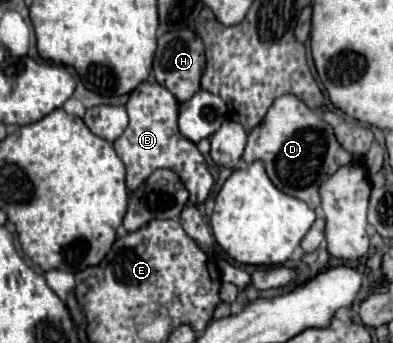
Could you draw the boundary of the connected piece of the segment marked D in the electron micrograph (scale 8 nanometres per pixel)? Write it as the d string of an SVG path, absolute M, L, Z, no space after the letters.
M292 94L274 100L264 120L248 134L248 144L242 158L248 164L252 164L254 160L262 160L274 186L290 196L300 198L312 210L320 206L318 188L328 176L332 176L340 166L364 162L364 156L350 154L336 142L332 126L322 120L320 110L310 110Z

